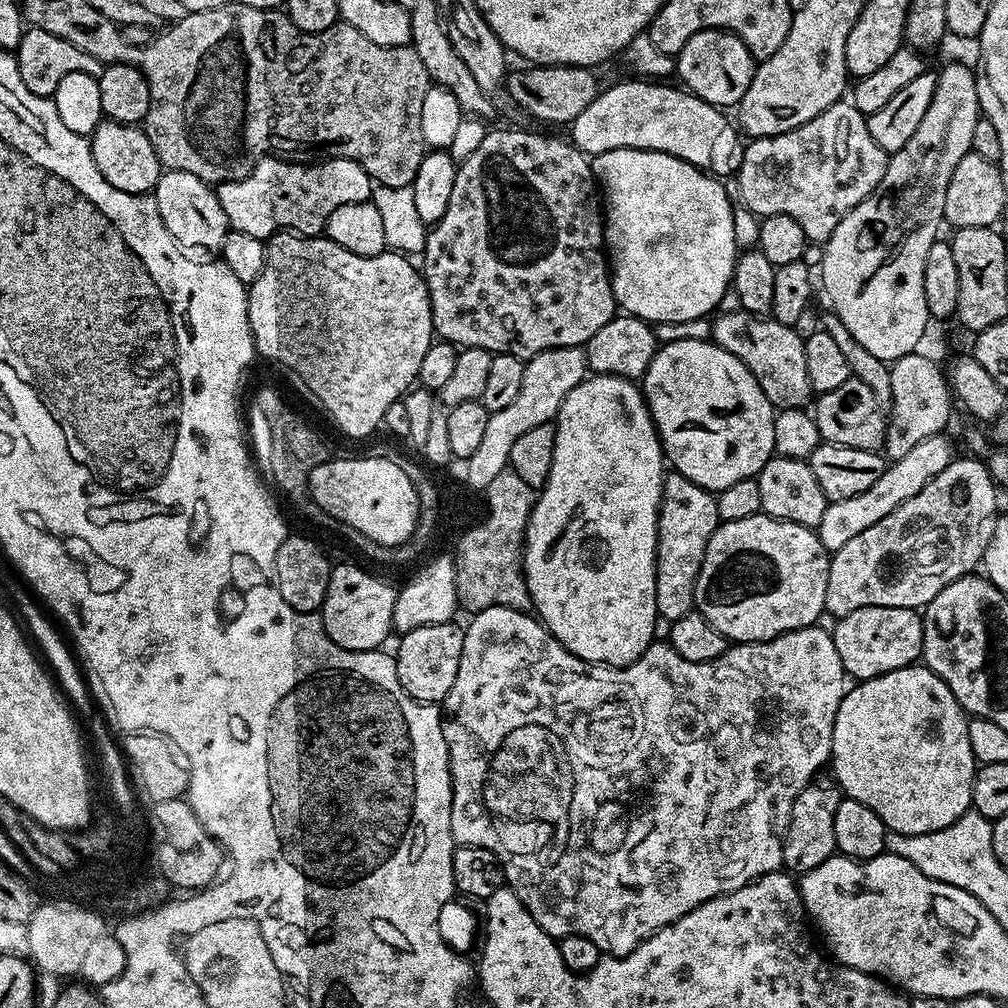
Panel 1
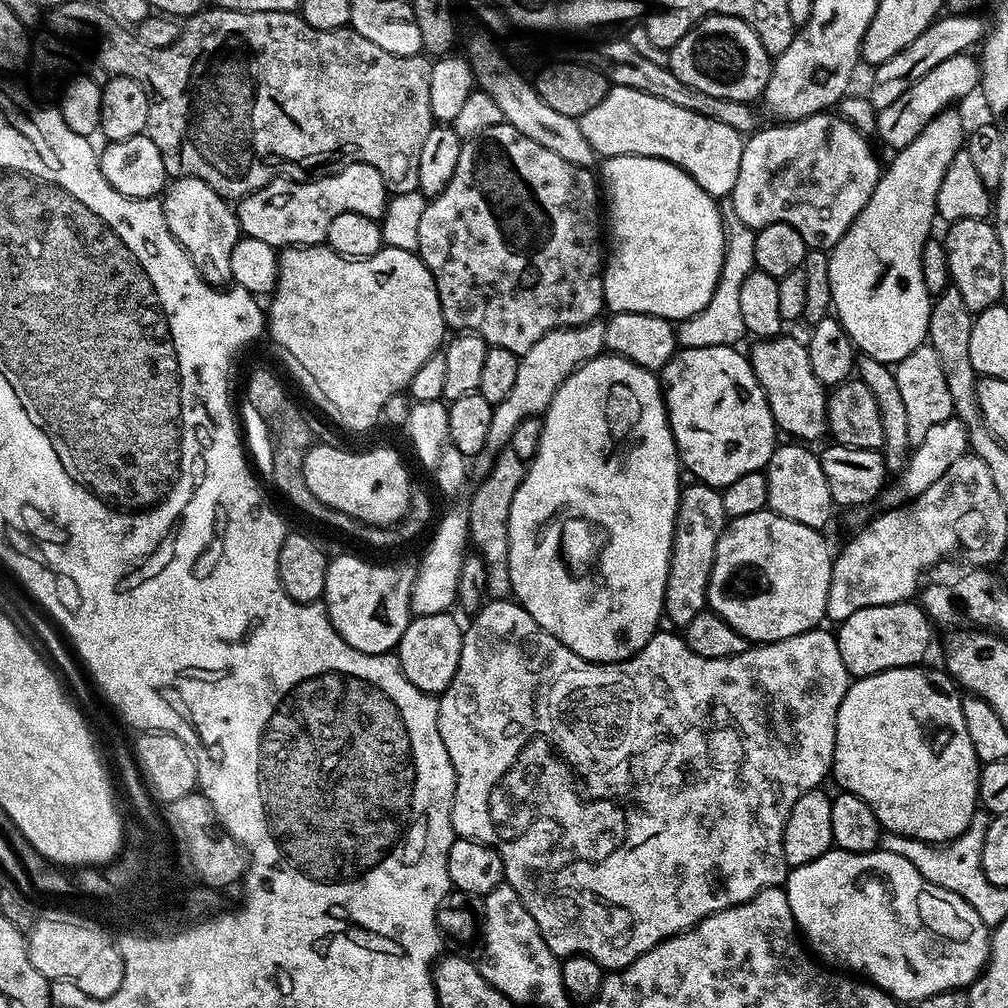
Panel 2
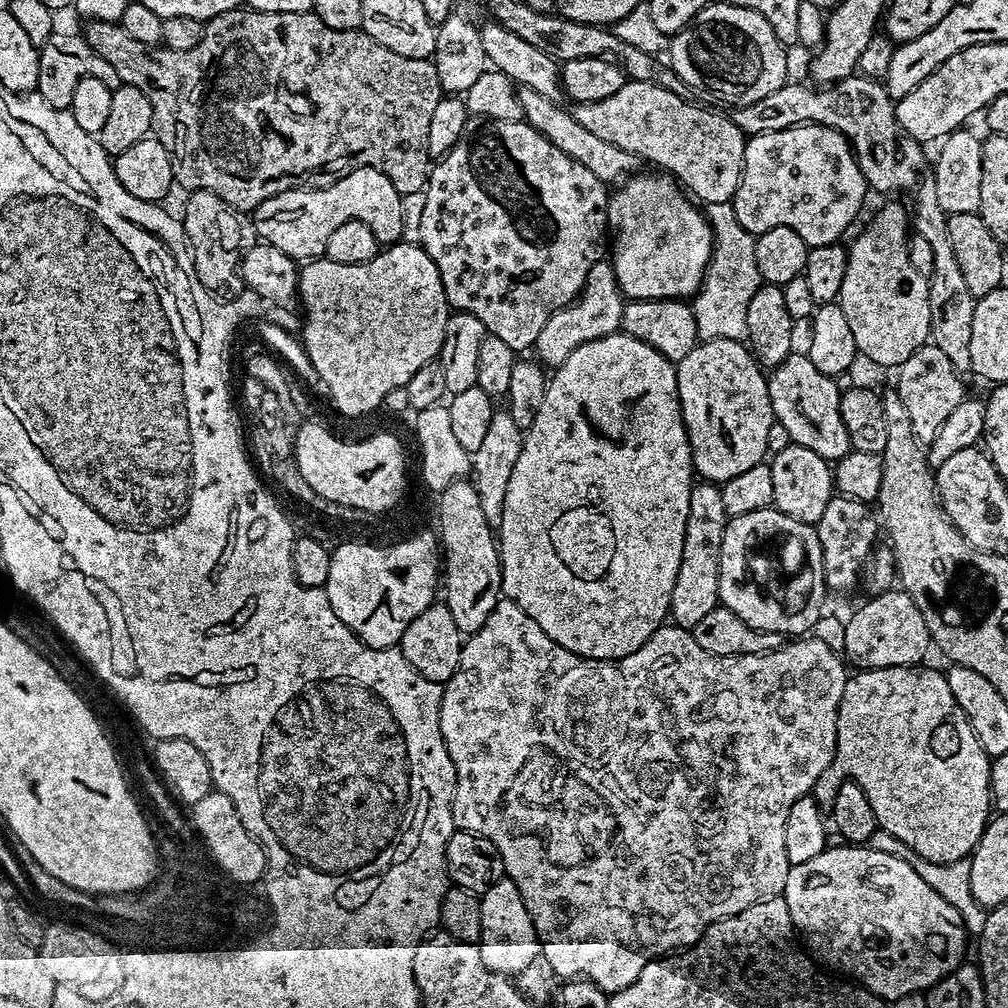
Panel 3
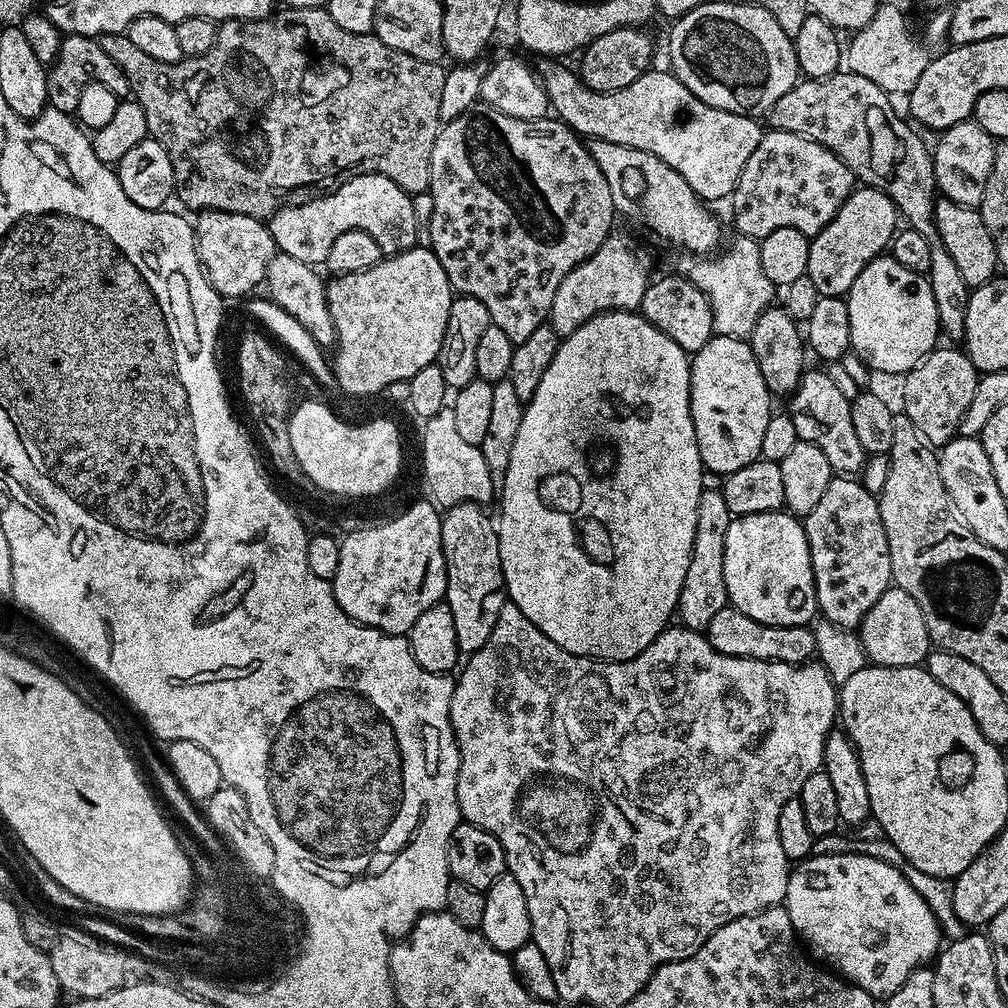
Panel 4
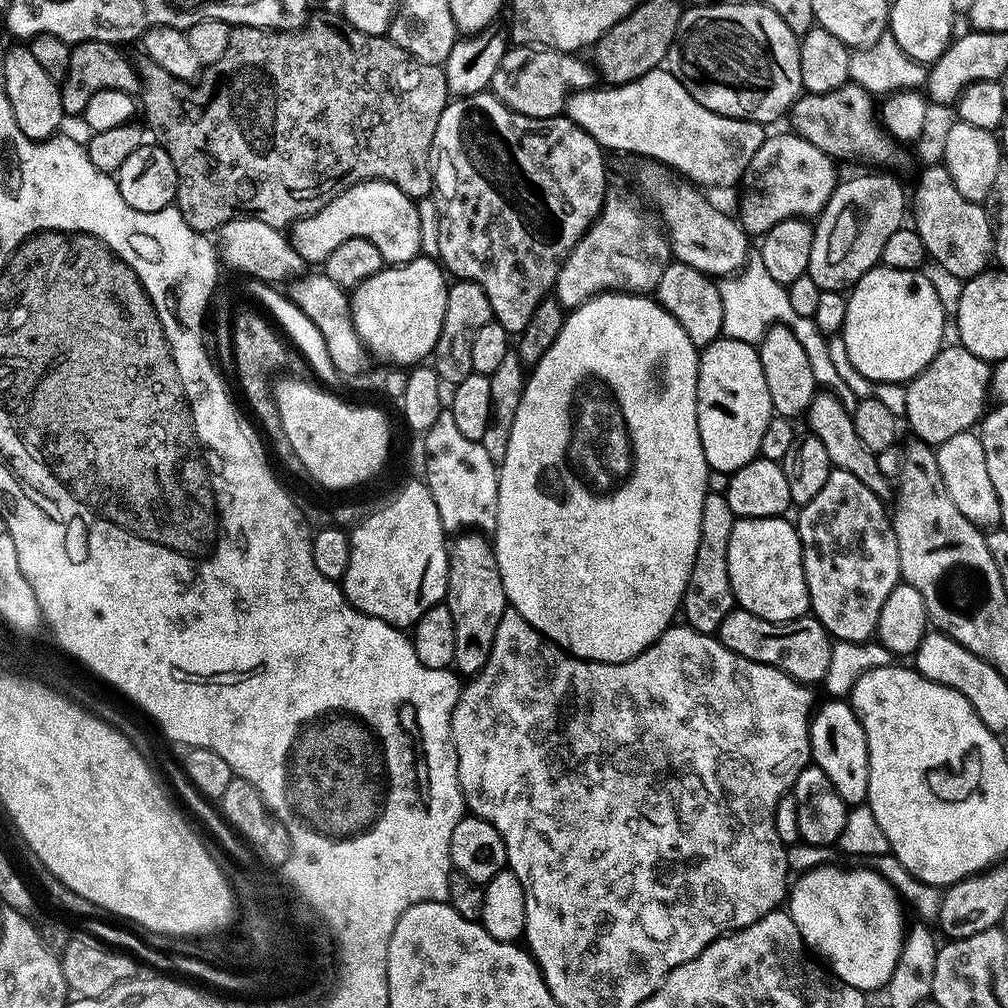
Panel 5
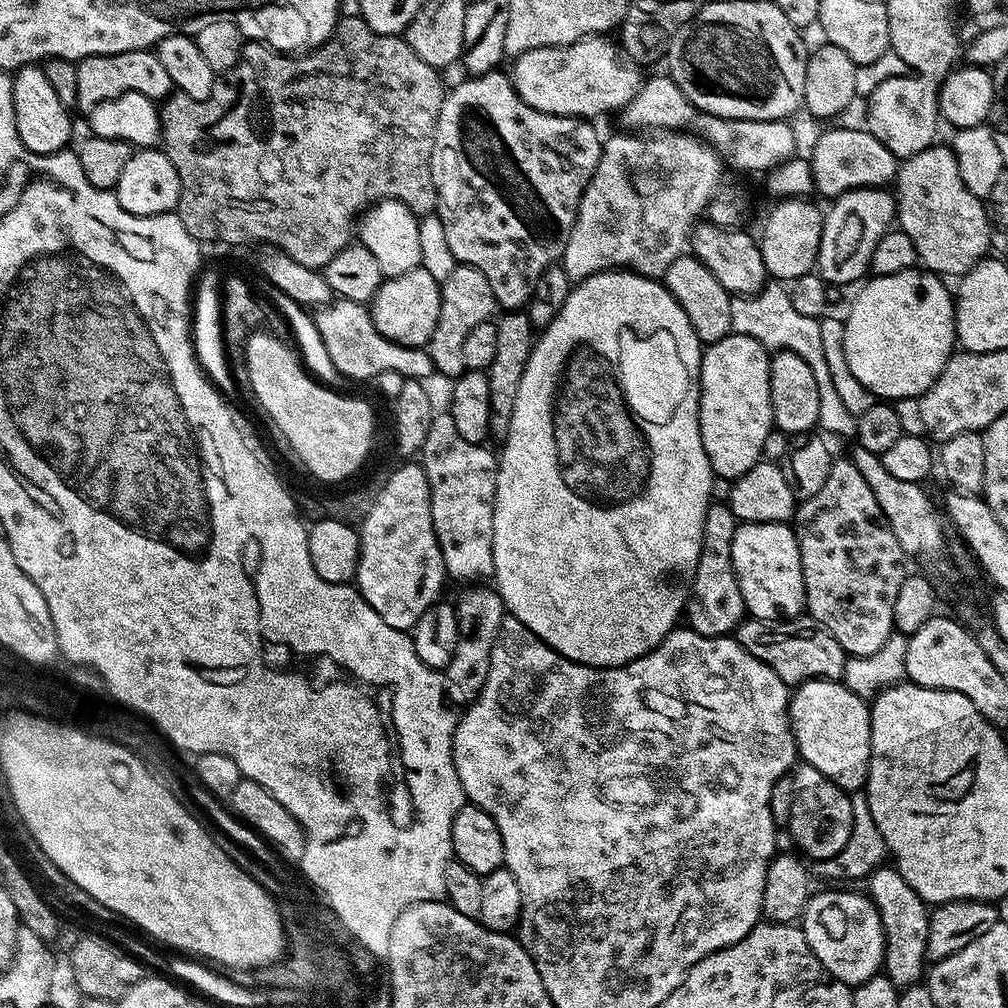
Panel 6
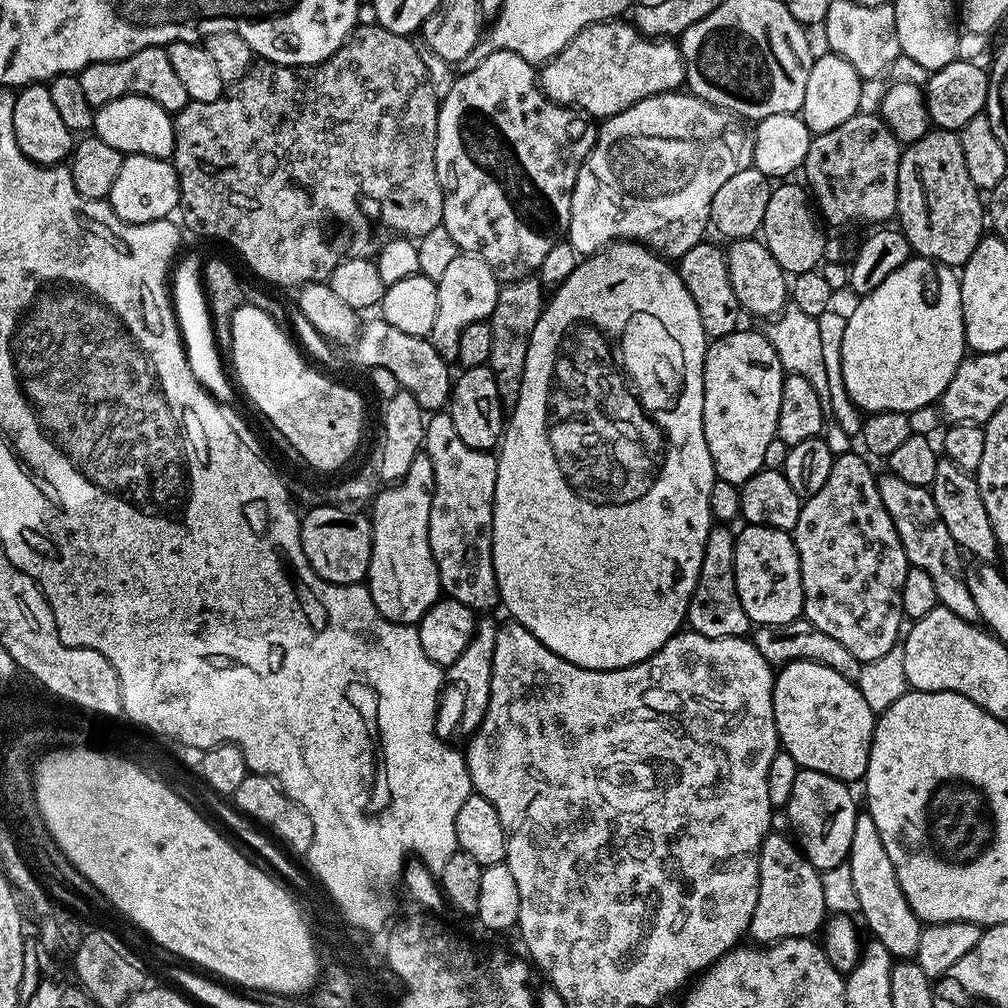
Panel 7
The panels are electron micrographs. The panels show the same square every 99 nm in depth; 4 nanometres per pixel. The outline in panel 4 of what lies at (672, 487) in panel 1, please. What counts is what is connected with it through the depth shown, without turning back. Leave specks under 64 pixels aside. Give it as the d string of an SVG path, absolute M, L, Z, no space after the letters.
M705 490L700 493L692 557L690 566L686 570L686 582L682 582L678 605L678 620L680 616L679 623L685 628L707 629L710 618L714 618L714 614L718 614L718 610L722 610L729 603L724 581L724 547L726 546L726 530L733 518L724 501L723 491Z

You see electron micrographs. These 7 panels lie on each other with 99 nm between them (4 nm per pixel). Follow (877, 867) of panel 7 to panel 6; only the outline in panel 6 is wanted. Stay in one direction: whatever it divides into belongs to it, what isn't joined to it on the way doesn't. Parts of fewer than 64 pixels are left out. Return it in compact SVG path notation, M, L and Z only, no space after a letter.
M881 866L867 877L867 895L878 910L878 918L884 931L883 975L890 978L892 985L903 990L911 984L921 983L926 976L928 958L928 931L930 930L929 905L912 889L910 882L892 866Z

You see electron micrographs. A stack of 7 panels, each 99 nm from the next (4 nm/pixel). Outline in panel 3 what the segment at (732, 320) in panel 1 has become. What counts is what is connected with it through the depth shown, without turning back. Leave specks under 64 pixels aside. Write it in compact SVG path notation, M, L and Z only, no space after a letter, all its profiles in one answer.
M793 351L767 373L766 379L775 423L786 432L791 443L806 446L806 450L814 450L814 454L829 462L840 460L853 451L850 434L846 434L846 426L842 423L841 385L816 369L803 351Z

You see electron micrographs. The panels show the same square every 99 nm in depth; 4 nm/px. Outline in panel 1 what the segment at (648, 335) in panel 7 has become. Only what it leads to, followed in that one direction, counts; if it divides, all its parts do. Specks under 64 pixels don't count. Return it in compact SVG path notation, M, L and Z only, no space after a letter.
M589 375L566 398L555 418L556 438L554 440L554 458L550 466L548 483L539 489L528 519L528 528L524 532L524 577L528 593L532 599L532 608L553 638L570 654L582 658L591 664L608 664L611 668L625 668L633 664L643 652L654 643L652 636L656 632L658 617L656 614L656 543L658 542L658 514L660 499L664 489L666 475L666 457L664 447L660 445L660 435L656 433L656 423L644 401L644 393L639 383L627 380L625 376Z

